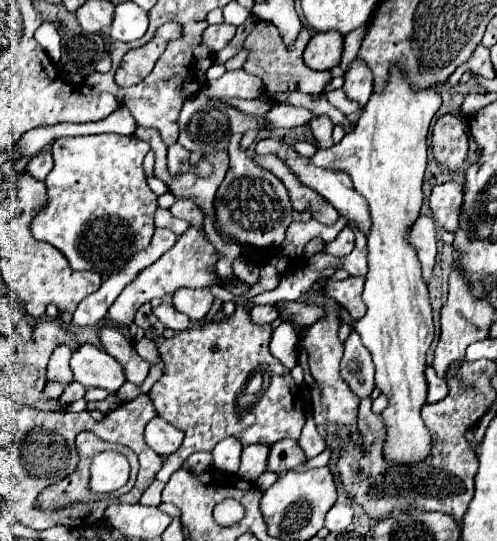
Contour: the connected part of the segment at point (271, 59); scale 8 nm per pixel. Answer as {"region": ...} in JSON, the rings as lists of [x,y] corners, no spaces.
{"region":[[[259,22],[255,26],[255,30],[249,34],[247,42],[245,42],[245,48],[251,50],[247,62],[245,62],[245,70],[247,72],[255,72],[255,68],[261,70],[261,80],[265,84],[265,90],[271,90],[271,92],[285,92],[285,90],[301,90],[301,92],[307,92],[307,94],[319,94],[323,90],[323,86],[331,80],[331,74],[329,72],[315,72],[311,68],[305,66],[303,62],[303,50],[305,50],[305,44],[309,42],[309,32],[303,28],[293,50],[285,48],[283,42],[281,42],[281,36],[279,36],[279,30],[271,24],[271,22]]]}

